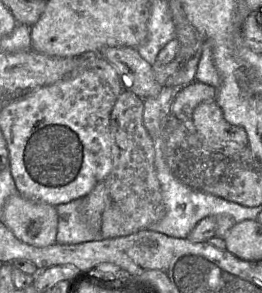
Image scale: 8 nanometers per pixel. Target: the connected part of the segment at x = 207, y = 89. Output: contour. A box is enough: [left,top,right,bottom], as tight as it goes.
[170,81,217,121]

